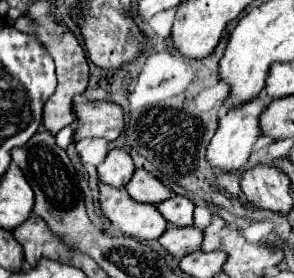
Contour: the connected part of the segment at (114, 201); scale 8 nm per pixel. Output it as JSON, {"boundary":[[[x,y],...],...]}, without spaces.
{"boundary":[[[100,184],[100,210],[128,238],[158,240],[168,228],[156,206],[132,202],[124,188],[116,190]]]}

